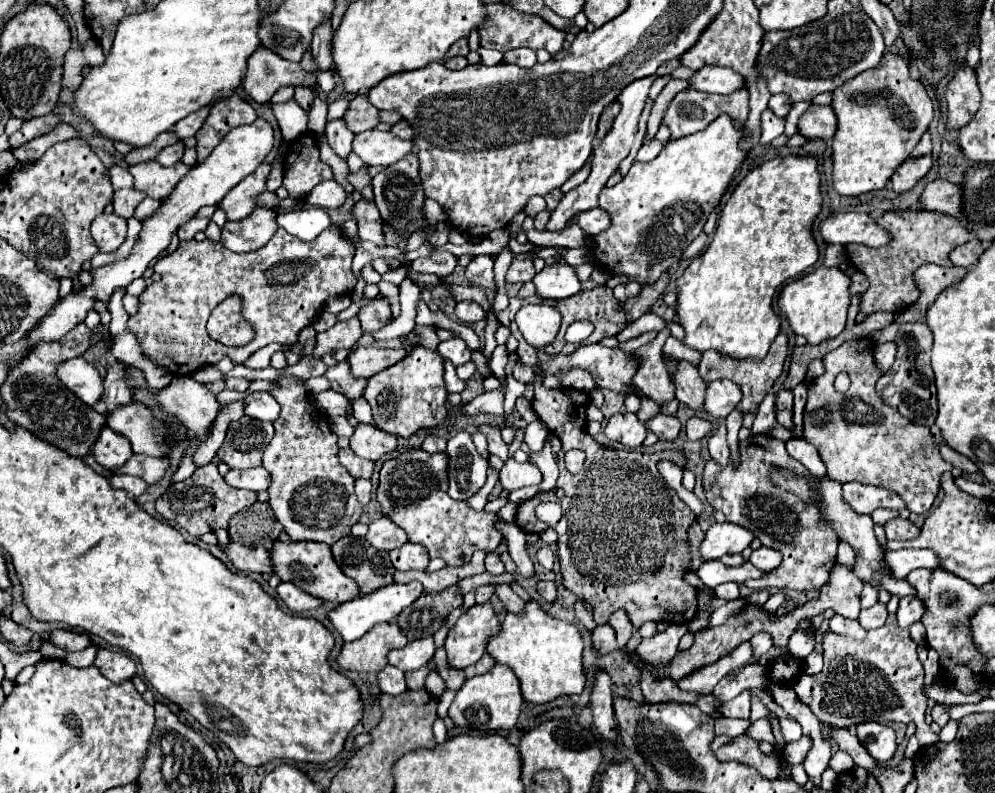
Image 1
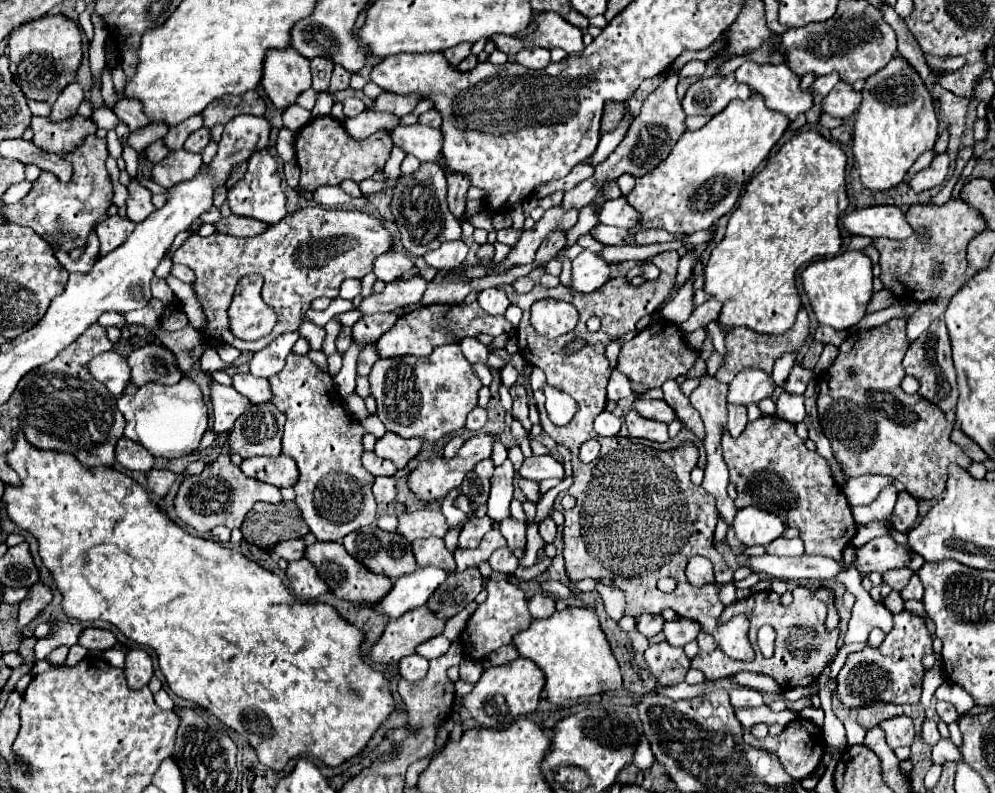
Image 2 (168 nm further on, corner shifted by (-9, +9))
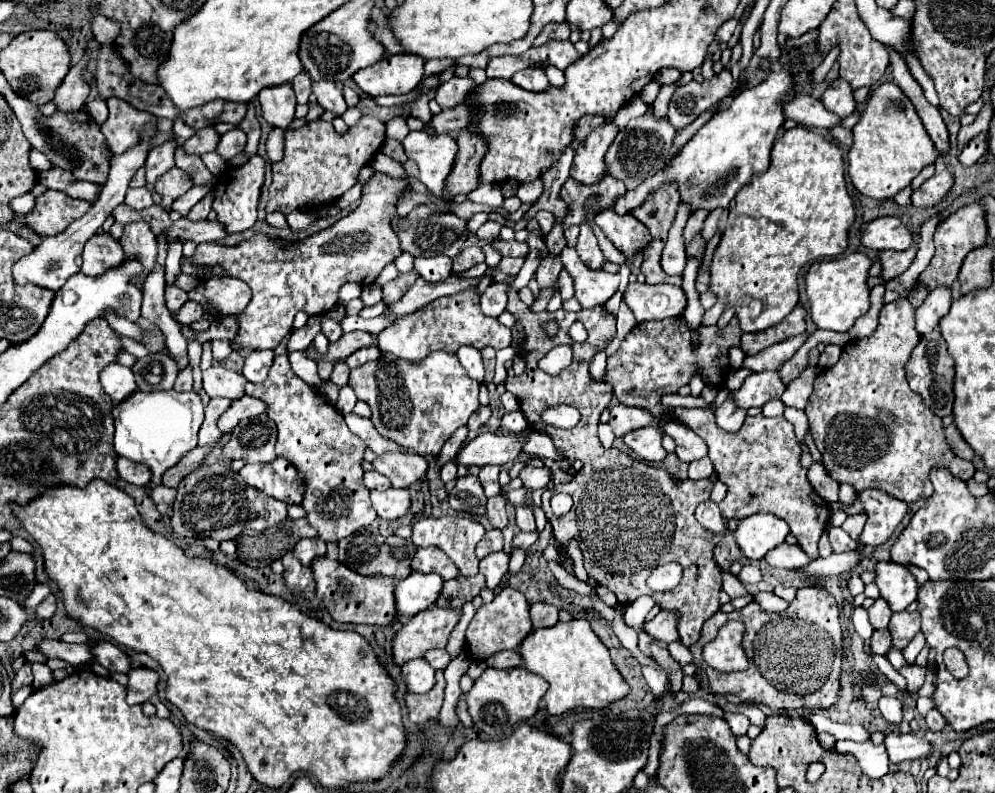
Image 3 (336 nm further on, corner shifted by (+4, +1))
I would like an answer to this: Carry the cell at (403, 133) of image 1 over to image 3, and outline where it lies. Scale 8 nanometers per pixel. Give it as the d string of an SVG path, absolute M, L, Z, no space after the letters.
M461 103L453 109L443 109L441 113L433 115L431 121L427 123L427 129L431 129L433 133L441 135L441 133L451 133L453 137L459 135L461 129L465 129L465 123L469 123L469 103Z

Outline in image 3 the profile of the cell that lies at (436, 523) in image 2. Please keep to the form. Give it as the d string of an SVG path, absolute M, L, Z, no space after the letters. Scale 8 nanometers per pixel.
M445 516L417 521L411 541L417 547L439 547L455 561L457 569L477 569L479 559L475 557L475 545L483 533L483 525L469 516Z

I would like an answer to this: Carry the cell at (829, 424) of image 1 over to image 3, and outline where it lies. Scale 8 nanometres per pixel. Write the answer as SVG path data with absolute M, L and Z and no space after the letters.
M901 297L881 309L879 325L873 335L849 341L843 347L841 359L833 367L827 367L817 375L805 413L811 425L813 441L823 457L823 465L835 481L849 483L857 491L869 487L881 489L905 503L915 503L919 499L931 497L933 493L933 485L929 481L929 469L933 465L949 469L961 481L969 481L973 477L975 467L969 461L953 455L953 451L949 449L941 419L933 415L929 407L921 403L921 397L907 385L903 365L919 339L921 337L915 331L915 309L911 307L909 299Z

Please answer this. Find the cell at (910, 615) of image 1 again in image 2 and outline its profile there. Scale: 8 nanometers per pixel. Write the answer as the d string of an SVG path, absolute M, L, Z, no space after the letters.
M916 573L910 577L910 581L906 583L906 587L900 591L900 597L902 597L904 601L908 601L908 599L922 599L922 597L924 597L922 581L918 579Z

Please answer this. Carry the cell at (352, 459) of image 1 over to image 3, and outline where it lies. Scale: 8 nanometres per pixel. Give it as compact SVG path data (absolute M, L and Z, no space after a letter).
M365 471L363 481L365 481L365 487L367 487L367 489L379 489L379 491L385 491L385 489L391 487L389 479L385 479L385 477L383 477L381 473L377 473L377 471Z

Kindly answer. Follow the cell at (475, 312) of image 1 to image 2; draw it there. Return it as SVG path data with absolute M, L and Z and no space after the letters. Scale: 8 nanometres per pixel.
M484 289L484 291L478 295L478 303L480 303L490 315L504 315L506 307L510 305L506 293L500 291L500 289Z

